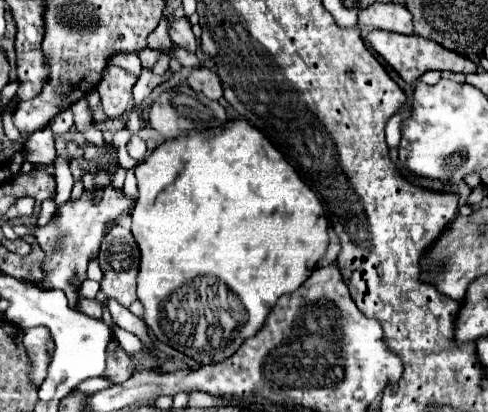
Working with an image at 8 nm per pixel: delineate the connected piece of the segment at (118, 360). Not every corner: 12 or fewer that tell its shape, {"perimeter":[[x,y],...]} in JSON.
{"perimeter":[[122,348],[108,356],[106,378],[122,384],[134,368]]}

